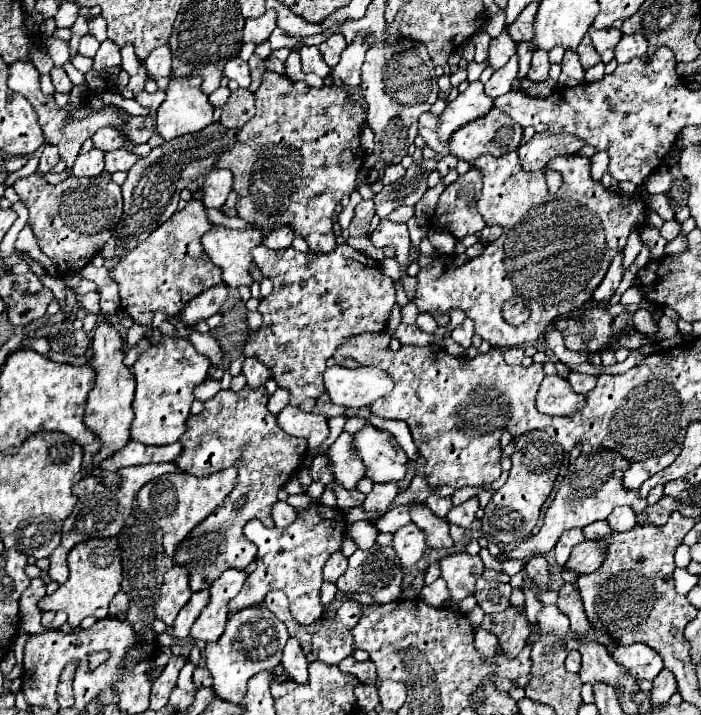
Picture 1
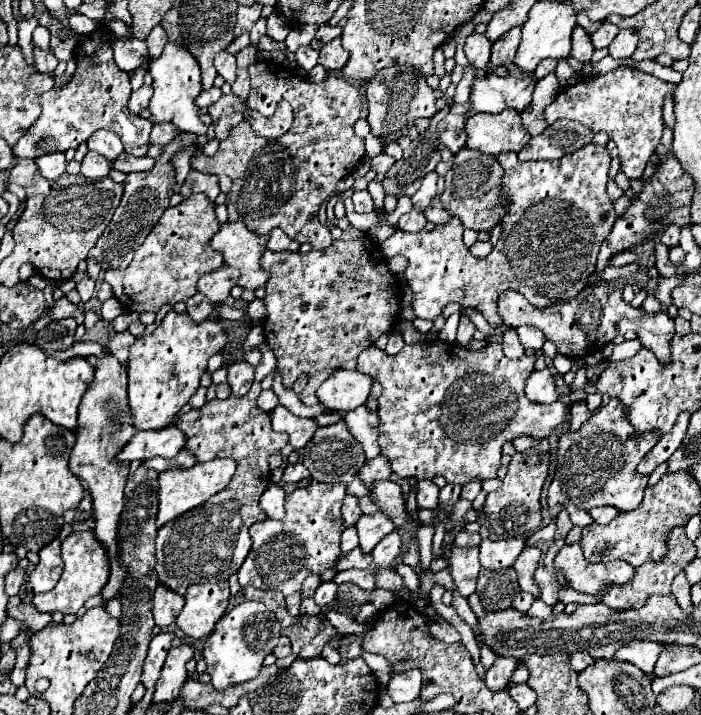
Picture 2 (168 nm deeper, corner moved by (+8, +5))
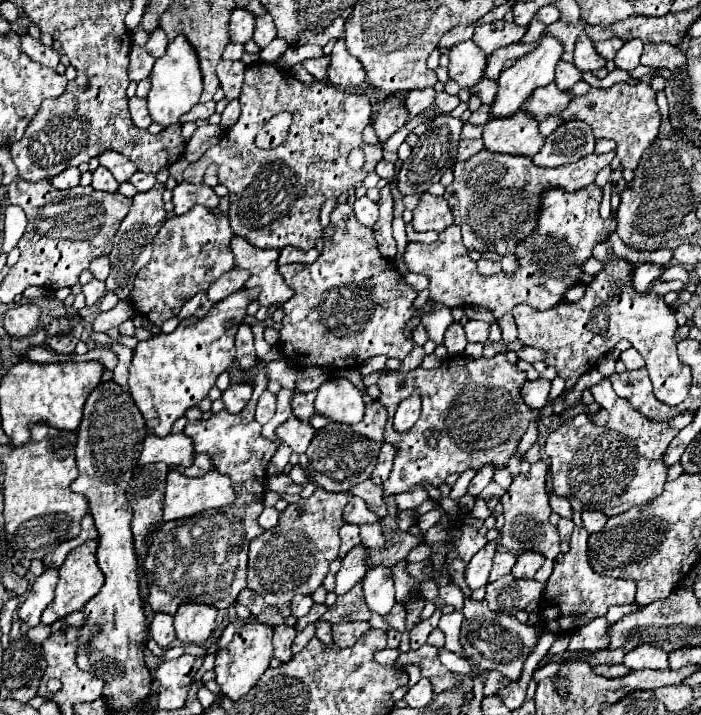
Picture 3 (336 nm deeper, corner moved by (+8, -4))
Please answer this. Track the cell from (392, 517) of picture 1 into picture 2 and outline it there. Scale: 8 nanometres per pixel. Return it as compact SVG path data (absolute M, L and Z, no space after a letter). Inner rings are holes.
M374 513L374 515L362 515L360 521L356 523L356 531L360 537L362 553L372 553L380 537L394 531L394 525L384 513Z

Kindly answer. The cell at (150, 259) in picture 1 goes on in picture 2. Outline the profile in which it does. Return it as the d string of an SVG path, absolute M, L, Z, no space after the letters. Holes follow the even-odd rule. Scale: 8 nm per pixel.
M204 193L192 195L164 211L146 241L138 247L128 269L108 269L104 279L112 285L116 299L126 311L158 313L162 305L188 301L196 293L198 279L224 265L224 257L210 247L212 235L216 235L218 229L220 223L214 215L214 203Z

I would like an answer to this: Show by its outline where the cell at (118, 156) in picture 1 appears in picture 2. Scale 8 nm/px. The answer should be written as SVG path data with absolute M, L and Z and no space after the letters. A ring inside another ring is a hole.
M122 153L116 161L114 161L114 169L124 171L124 173L138 173L138 171L150 171L154 167L154 159L152 157L132 157L128 153Z

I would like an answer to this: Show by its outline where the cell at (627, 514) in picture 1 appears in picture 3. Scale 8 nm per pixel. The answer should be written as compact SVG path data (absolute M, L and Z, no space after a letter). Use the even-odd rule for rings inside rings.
M584 512L582 522L588 532L600 532L604 528L604 524L608 522L608 516L604 516L602 512Z

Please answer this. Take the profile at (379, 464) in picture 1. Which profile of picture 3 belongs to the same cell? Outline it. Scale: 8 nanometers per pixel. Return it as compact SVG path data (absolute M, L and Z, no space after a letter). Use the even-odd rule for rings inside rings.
M378 402L366 408L366 414L362 418L362 422L358 422L356 426L352 426L352 430L356 434L366 436L372 442L382 442L382 434L384 434L384 426L386 426L388 414L384 412L384 406L380 406Z

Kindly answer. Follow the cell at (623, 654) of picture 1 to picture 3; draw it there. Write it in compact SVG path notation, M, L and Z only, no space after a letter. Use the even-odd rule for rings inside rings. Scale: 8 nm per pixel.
M642 646L642 648L634 648L632 652L628 652L624 656L622 662L626 668L630 670L666 670L668 668L668 654L664 650L652 648L652 646Z

